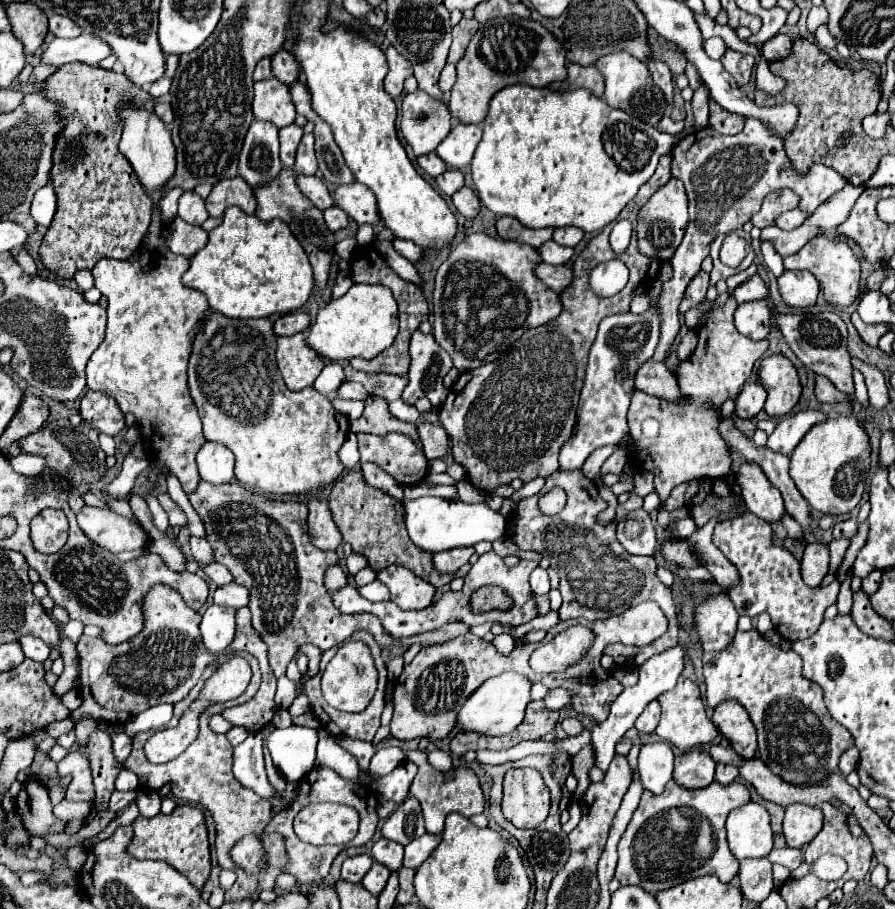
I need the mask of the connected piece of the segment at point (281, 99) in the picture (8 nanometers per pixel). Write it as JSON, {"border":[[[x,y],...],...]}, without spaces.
{"border":[[[267,79],[255,83],[255,99],[253,99],[253,115],[255,119],[267,119],[275,123],[279,129],[291,125],[295,121],[295,105],[289,93],[289,87],[279,83],[279,79]]]}

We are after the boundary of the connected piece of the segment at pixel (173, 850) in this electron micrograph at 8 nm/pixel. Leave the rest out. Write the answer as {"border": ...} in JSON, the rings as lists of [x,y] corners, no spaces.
{"border":[[[181,803],[175,807],[171,815],[155,815],[151,819],[139,815],[133,821],[135,837],[131,843],[131,853],[137,859],[161,859],[169,863],[173,869],[183,873],[197,889],[201,889],[209,877],[211,871],[211,859],[209,859],[209,839],[207,839],[207,825],[205,815],[199,807]]]}

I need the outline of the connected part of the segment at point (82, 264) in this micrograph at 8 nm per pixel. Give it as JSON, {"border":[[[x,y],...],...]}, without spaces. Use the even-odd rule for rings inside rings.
{"border":[[[85,63],[63,65],[55,75],[51,75],[45,81],[45,85],[41,87],[41,93],[47,99],[61,101],[65,105],[67,127],[65,131],[59,133],[59,139],[53,151],[51,181],[57,193],[57,213],[39,247],[39,259],[49,271],[57,273],[59,277],[73,279],[75,271],[93,269],[93,265],[103,257],[121,259],[121,261],[129,259],[149,229],[149,223],[153,217],[153,199],[145,191],[145,187],[141,187],[131,163],[117,149],[117,143],[123,131],[117,117],[119,101],[125,97],[145,101],[149,99],[149,95],[137,89],[125,75],[117,75],[113,71],[105,71],[101,67],[91,67]]]}

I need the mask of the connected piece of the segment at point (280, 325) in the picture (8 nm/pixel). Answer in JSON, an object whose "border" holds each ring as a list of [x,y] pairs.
{"border":[[[293,311],[293,313],[287,313],[287,315],[281,315],[275,319],[275,333],[277,335],[295,335],[299,331],[305,331],[309,327],[311,319],[307,313],[303,311]]]}

